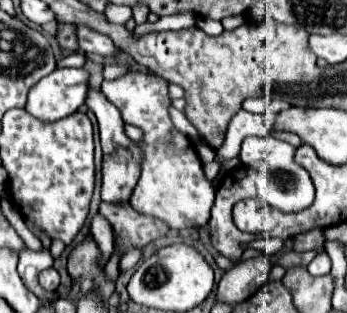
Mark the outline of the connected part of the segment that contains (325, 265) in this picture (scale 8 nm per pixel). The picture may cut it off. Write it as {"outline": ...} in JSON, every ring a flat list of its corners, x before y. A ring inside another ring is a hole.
{"outline":[[323,251,323,253,317,253,317,257,309,263,307,271,311,275,323,275,323,273,329,273,331,271,331,261,329,261,329,255]]}

